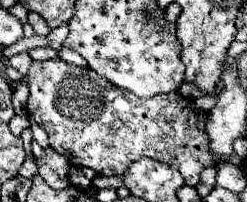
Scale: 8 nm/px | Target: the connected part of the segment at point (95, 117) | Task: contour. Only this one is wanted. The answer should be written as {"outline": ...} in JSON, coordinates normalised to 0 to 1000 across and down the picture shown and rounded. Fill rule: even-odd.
{"outline":[[[194,292],[194,302],[138,302],[130,332],[105,361],[121,480],[113,480],[113,559],[130,559],[138,599],[178,629],[194,658],[202,728],[259,767],[283,817],[308,827],[364,827],[397,866],[478,866],[494,856],[559,787],[607,777],[656,807],[680,807],[688,827],[721,837],[745,876],[753,916],[802,916],[810,856],[834,827],[866,827],[866,757],[850,748],[850,688],[834,658],[834,599],[842,559],[802,540],[777,490],[737,480],[729,460],[680,460],[680,470],[632,470],[599,490],[543,480],[534,460],[478,441],[445,401],[397,381],[372,342],[332,342],[308,322],[283,322],[267,302]]]}

